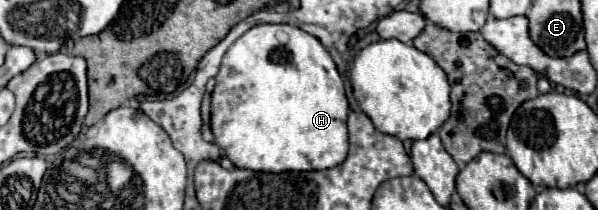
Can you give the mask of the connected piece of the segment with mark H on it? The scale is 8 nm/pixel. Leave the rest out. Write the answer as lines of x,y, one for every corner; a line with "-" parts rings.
257,24
223,56
211,94
211,130
217,146
237,166
255,172
327,170
347,158
349,104
331,54
309,32
289,24

